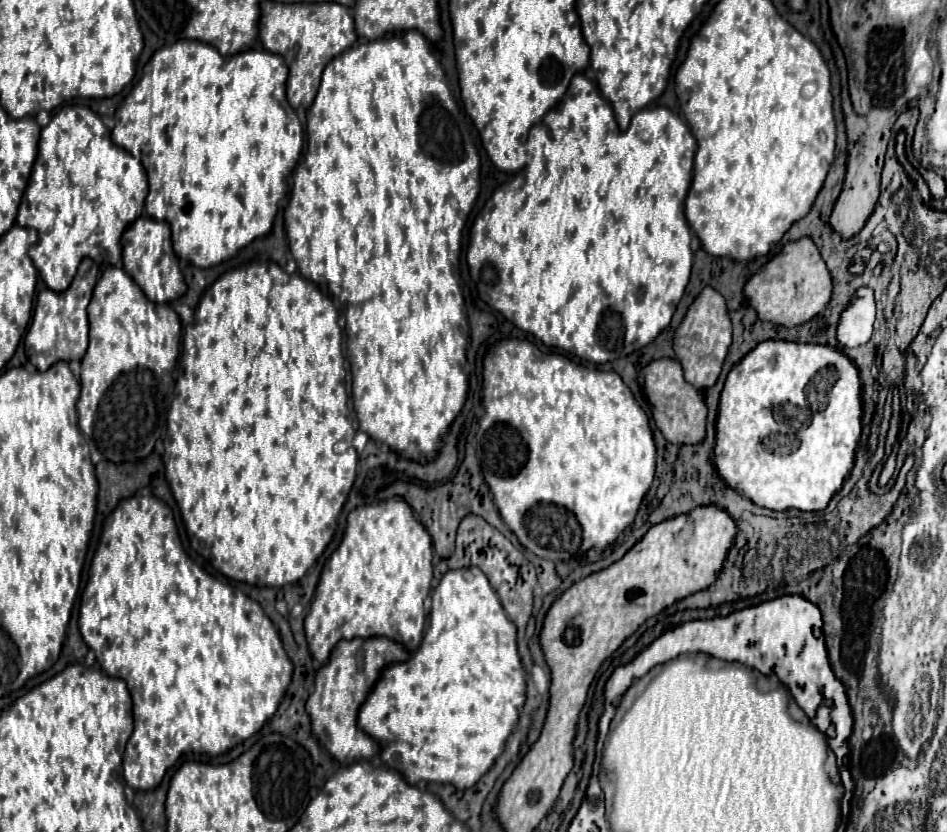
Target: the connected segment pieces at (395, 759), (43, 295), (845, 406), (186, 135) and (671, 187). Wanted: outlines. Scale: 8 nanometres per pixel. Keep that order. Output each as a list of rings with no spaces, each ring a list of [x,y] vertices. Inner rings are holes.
[[[465,567],[465,569],[455,569],[455,571],[447,571],[441,579],[441,583],[433,589],[433,607],[431,607],[431,615],[429,615],[429,627],[425,631],[423,643],[421,647],[413,653],[411,661],[407,663],[395,663],[389,665],[379,683],[373,687],[371,695],[367,697],[367,701],[361,705],[359,711],[359,727],[371,735],[373,739],[377,739],[381,743],[381,759],[395,771],[399,771],[407,783],[415,785],[419,781],[437,781],[437,783],[451,783],[457,789],[469,789],[473,787],[495,763],[495,759],[505,751],[507,739],[513,733],[517,721],[519,721],[519,711],[525,705],[527,699],[527,673],[523,669],[521,657],[517,653],[517,627],[513,621],[509,621],[509,617],[505,615],[505,609],[501,607],[501,601],[497,597],[497,593],[493,591],[493,587],[489,585],[489,579],[483,575],[483,571],[479,567]]]
[[[83,259],[79,265],[79,271],[67,291],[53,293],[47,289],[47,291],[39,293],[33,321],[31,321],[31,327],[25,337],[25,355],[37,371],[47,371],[57,361],[73,361],[73,359],[79,361],[85,355],[87,333],[89,333],[87,305],[89,305],[93,287],[97,283],[97,275],[99,275],[99,265],[93,263],[91,259]]]
[[[759,343],[731,369],[721,391],[715,443],[717,473],[731,489],[771,511],[821,511],[843,487],[855,465],[855,451],[863,429],[861,415],[859,367],[843,351],[811,343]]]
[[[177,41],[171,47],[159,49],[147,67],[143,69],[143,77],[133,87],[133,91],[125,97],[123,105],[117,109],[117,125],[113,129],[113,141],[123,147],[125,151],[137,151],[139,161],[143,163],[147,177],[149,177],[149,197],[145,200],[145,213],[149,217],[162,215],[165,221],[169,221],[171,233],[173,233],[173,249],[177,257],[197,265],[197,267],[211,267],[219,265],[231,257],[235,257],[243,247],[247,247],[253,239],[263,237],[271,231],[279,203],[289,193],[291,173],[295,171],[295,165],[299,163],[301,151],[303,151],[303,127],[295,111],[287,105],[285,99],[285,83],[287,83],[287,65],[281,55],[273,55],[263,49],[249,49],[245,53],[223,57],[215,47],[209,47],[201,41]]]
[[[577,75],[577,83],[567,91],[565,99],[547,113],[547,117],[537,123],[529,131],[527,139],[527,165],[523,171],[519,171],[509,183],[501,185],[493,197],[487,201],[483,211],[477,215],[473,227],[471,227],[471,239],[467,249],[467,263],[471,269],[471,277],[477,285],[479,297],[499,313],[503,313],[517,329],[533,333],[537,339],[541,339],[545,345],[557,348],[572,356],[587,359],[597,365],[615,361],[619,357],[625,357],[633,351],[643,349],[649,345],[669,323],[671,317],[685,293],[685,287],[691,277],[691,265],[693,265],[693,251],[689,247],[691,243],[691,231],[685,219],[683,201],[689,191],[691,175],[693,175],[693,157],[695,157],[697,141],[689,127],[669,109],[665,107],[647,107],[641,109],[633,119],[631,127],[627,131],[619,131],[611,103],[601,97],[599,89],[585,77]],[[507,187],[519,187],[513,201],[509,197],[503,197]]]

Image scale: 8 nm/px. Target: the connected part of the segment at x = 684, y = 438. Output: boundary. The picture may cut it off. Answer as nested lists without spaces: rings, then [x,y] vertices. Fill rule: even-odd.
[[[659,359],[649,363],[641,371],[643,389],[651,403],[651,413],[655,425],[661,429],[663,437],[673,445],[697,445],[707,433],[707,405],[701,393],[683,379],[683,369],[675,359]]]

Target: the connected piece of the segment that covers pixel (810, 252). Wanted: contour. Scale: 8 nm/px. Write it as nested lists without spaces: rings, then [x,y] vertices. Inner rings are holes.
[[[803,237],[799,241],[787,243],[777,257],[761,267],[761,271],[747,281],[745,295],[761,321],[773,321],[783,327],[797,327],[827,309],[833,295],[833,279],[813,239]]]

